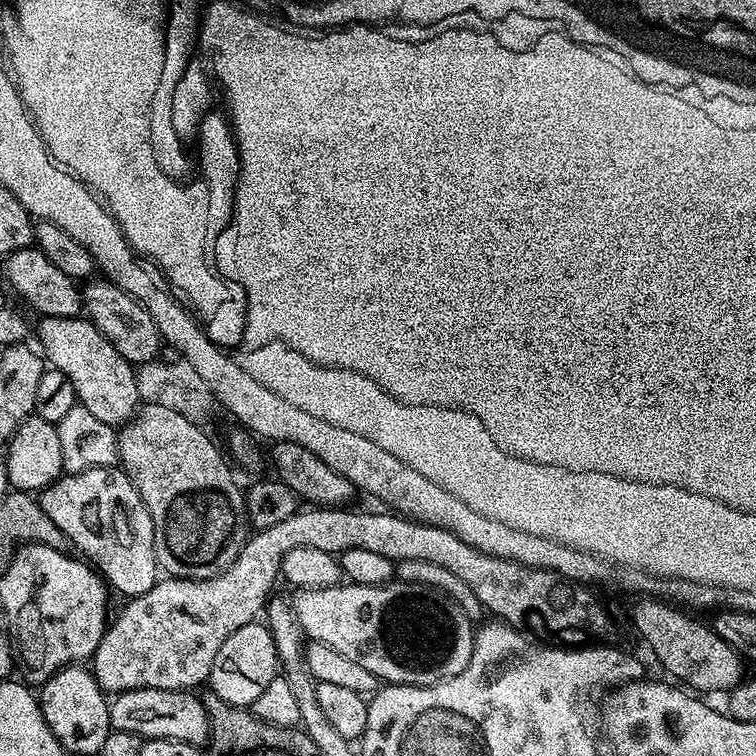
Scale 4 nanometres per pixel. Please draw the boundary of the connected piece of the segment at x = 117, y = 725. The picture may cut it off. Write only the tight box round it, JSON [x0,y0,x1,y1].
[108,688,208,746]

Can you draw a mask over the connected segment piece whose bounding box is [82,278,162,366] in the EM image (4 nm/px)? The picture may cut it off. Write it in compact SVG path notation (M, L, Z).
M106 278L96 279L89 279L83 285L83 315L91 320L93 326L134 366L155 361L159 355L157 353L160 348L162 349L162 341L160 331L154 323L154 318L151 318L150 312L117 284L110 283Z

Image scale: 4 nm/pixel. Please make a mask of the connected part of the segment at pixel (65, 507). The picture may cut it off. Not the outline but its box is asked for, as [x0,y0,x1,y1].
[38,467,156,598]

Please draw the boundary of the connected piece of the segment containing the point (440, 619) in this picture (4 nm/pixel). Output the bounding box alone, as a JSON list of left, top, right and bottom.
[291,578,474,684]

